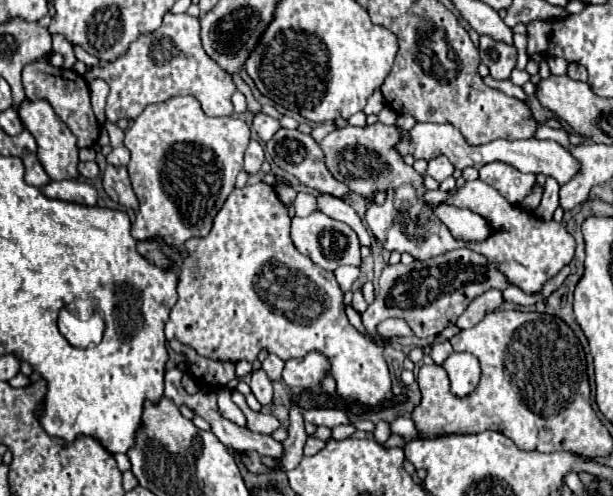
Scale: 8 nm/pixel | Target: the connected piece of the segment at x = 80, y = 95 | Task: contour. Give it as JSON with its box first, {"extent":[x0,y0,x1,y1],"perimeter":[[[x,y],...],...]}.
{"extent":[21,54,99,148],"perimeter":[[[51,54],[41,56],[41,60],[35,60],[33,64],[27,64],[21,72],[23,88],[27,100],[47,100],[55,114],[69,126],[69,130],[77,136],[77,146],[87,148],[93,146],[99,138],[99,124],[95,120],[91,102],[89,102],[89,84],[83,76],[79,76],[75,70],[67,68],[55,68],[51,64]]]}

